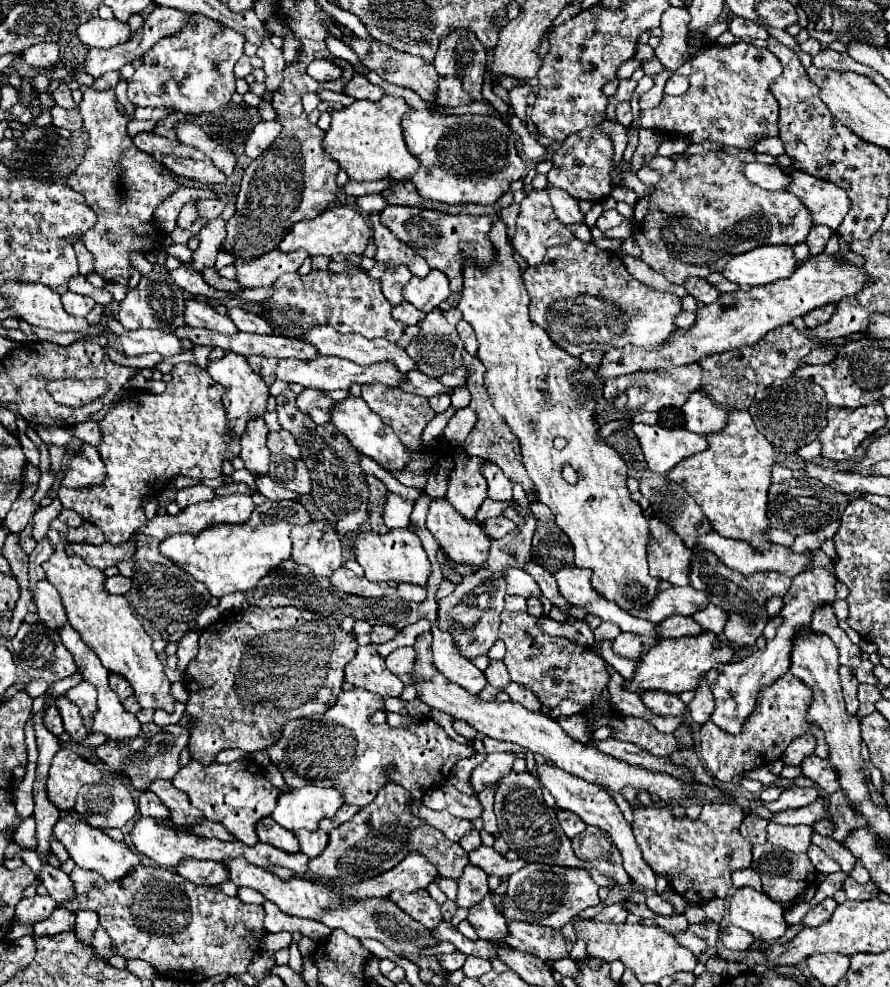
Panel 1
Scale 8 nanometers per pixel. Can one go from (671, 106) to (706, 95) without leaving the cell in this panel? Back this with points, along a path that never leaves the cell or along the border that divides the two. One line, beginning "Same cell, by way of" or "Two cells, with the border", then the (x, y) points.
Same cell, by way of (679, 114), (689, 104)

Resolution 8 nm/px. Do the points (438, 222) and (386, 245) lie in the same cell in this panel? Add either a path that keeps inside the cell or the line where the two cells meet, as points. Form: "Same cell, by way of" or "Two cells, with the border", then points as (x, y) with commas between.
Two cells, with the border (380, 212), (380, 222), (392, 233), (392, 236), (395, 236), (399, 241), (411, 247), (417, 255), (423, 257), (432, 270)

